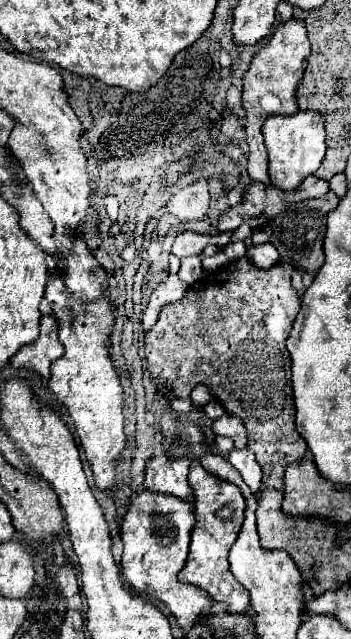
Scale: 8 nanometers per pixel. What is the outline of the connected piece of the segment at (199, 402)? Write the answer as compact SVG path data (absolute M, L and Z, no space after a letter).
M195 386L191 392L191 400L195 406L205 406L211 400L211 394L207 390L207 386Z

